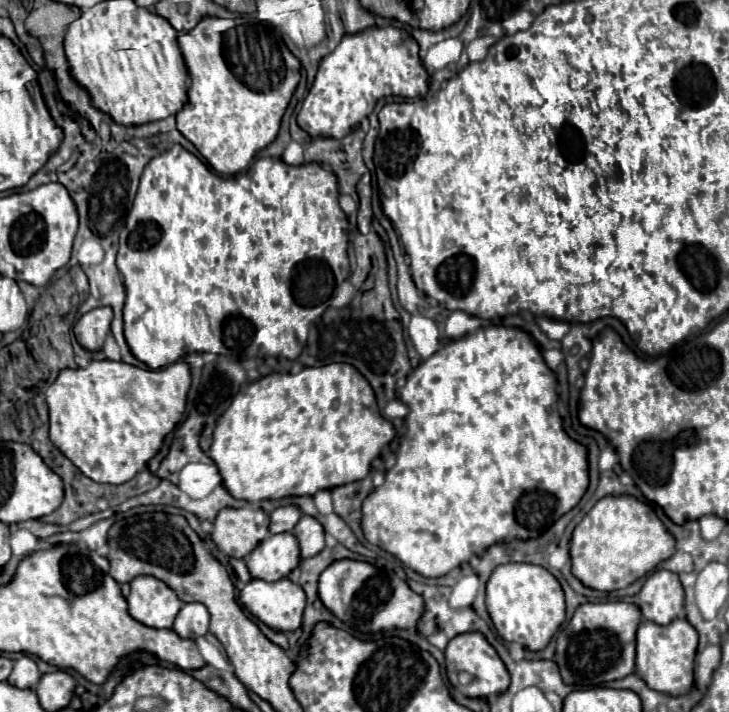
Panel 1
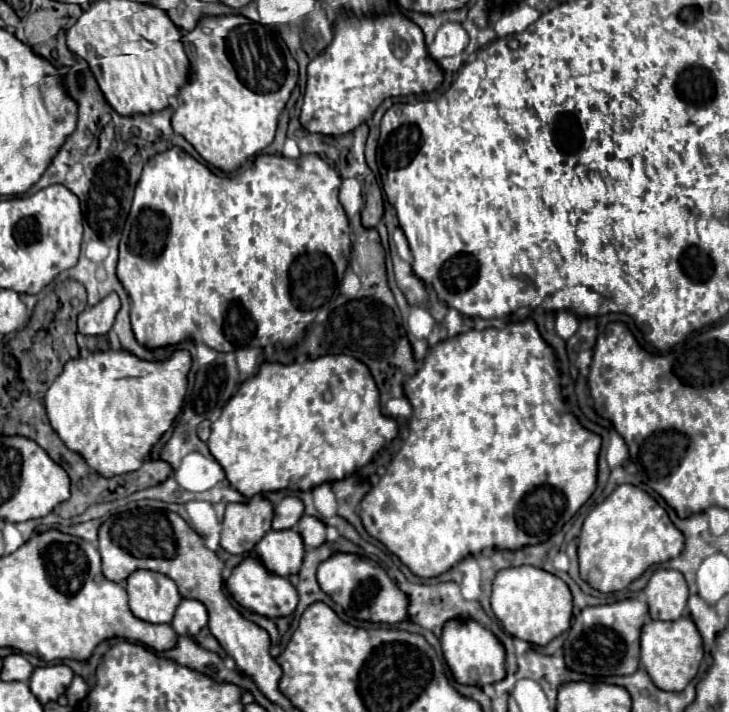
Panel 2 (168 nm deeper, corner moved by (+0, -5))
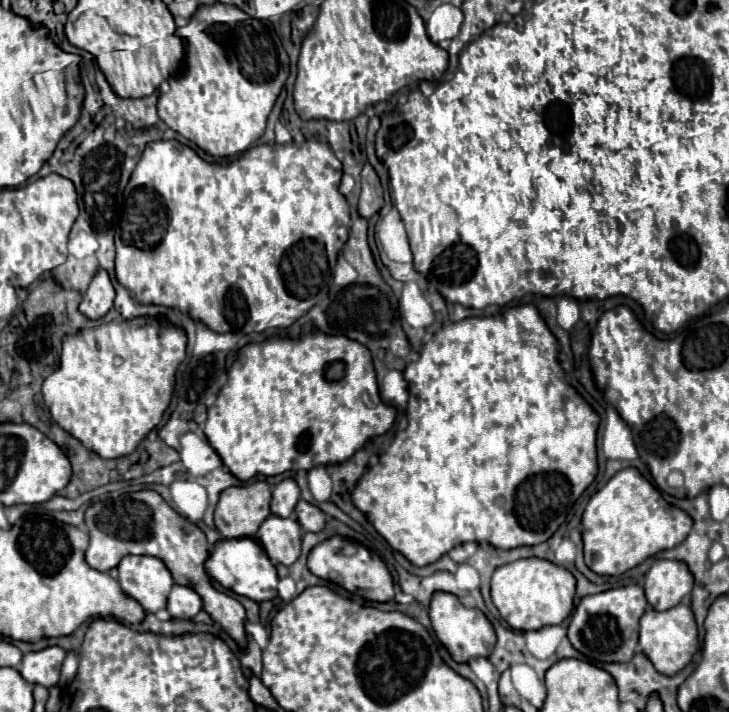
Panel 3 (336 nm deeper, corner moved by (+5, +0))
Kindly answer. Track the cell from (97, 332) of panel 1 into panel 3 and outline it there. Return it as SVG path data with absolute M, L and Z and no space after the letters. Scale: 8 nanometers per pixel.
M98 271L84 293L84 301L80 303L78 311L88 319L102 319L114 303L114 287L106 271Z

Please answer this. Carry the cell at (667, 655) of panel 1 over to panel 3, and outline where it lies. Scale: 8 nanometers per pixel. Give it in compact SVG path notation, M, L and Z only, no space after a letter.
M676 605L668 611L658 613L648 607L640 619L640 647L658 673L672 677L682 671L692 661L692 653L698 649L698 631L692 609L688 605Z

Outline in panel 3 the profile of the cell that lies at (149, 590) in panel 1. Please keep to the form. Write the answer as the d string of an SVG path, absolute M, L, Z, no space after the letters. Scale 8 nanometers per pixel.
M126 555L118 565L118 573L122 591L136 599L146 613L158 613L166 609L168 593L174 581L160 559Z

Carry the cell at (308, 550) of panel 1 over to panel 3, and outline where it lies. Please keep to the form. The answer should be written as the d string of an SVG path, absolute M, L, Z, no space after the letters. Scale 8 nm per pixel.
M300 499L300 503L296 505L296 519L304 531L318 533L324 529L324 513L316 505L306 503L304 499Z

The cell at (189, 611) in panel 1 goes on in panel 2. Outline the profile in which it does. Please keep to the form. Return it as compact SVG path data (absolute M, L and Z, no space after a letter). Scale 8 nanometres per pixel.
M183 598L177 606L177 612L173 616L173 630L183 636L195 638L197 632L207 624L207 608L199 600Z

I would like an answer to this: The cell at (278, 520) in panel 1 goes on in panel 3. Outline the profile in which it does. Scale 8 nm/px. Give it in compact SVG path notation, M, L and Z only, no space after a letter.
M284 479L282 483L278 483L272 491L272 503L270 503L270 511L272 515L278 517L292 517L296 503L300 501L300 489L292 479Z

